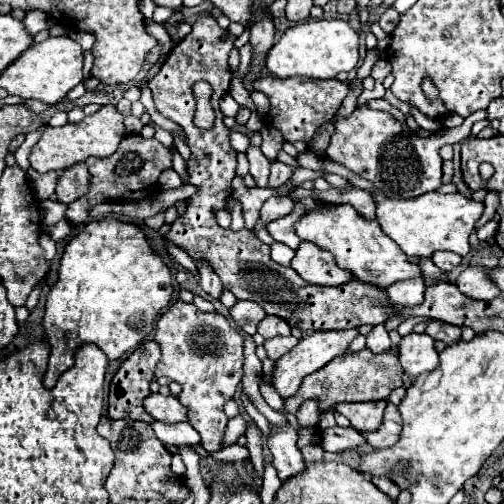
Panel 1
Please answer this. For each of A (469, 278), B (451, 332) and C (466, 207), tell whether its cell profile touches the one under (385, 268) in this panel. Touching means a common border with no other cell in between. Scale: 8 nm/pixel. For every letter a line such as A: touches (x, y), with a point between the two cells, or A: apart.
A: apart
B: apart
C: touches (390, 238)

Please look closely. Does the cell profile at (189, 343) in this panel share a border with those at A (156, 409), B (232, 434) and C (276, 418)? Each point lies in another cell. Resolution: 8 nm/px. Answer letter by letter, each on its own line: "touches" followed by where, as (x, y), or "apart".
A: touches (184, 405)
B: touches (223, 433)
C: touches (244, 360)

